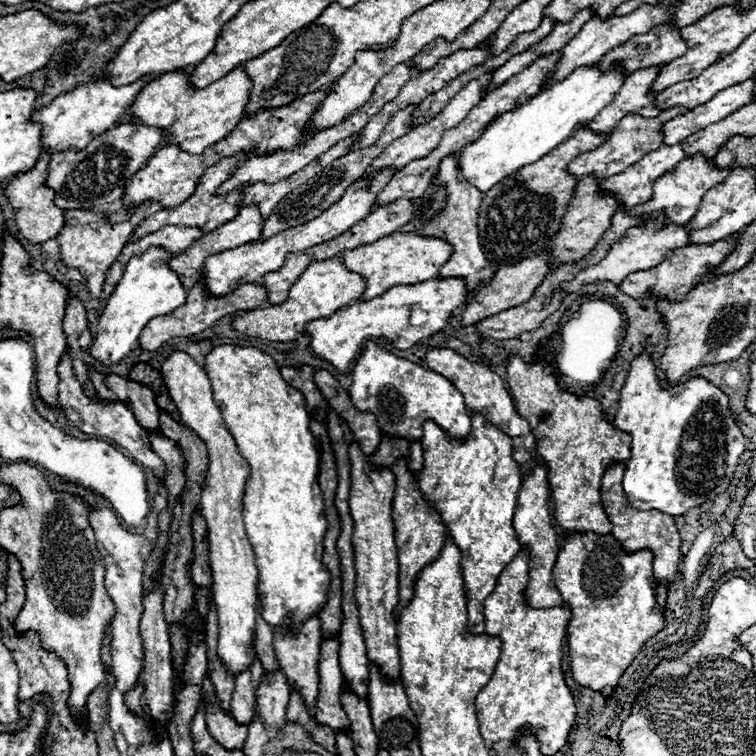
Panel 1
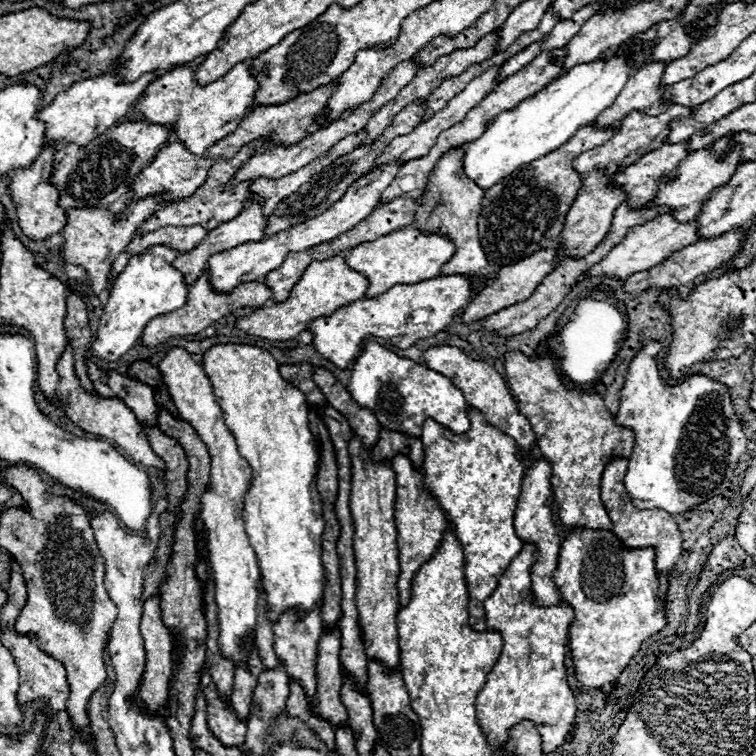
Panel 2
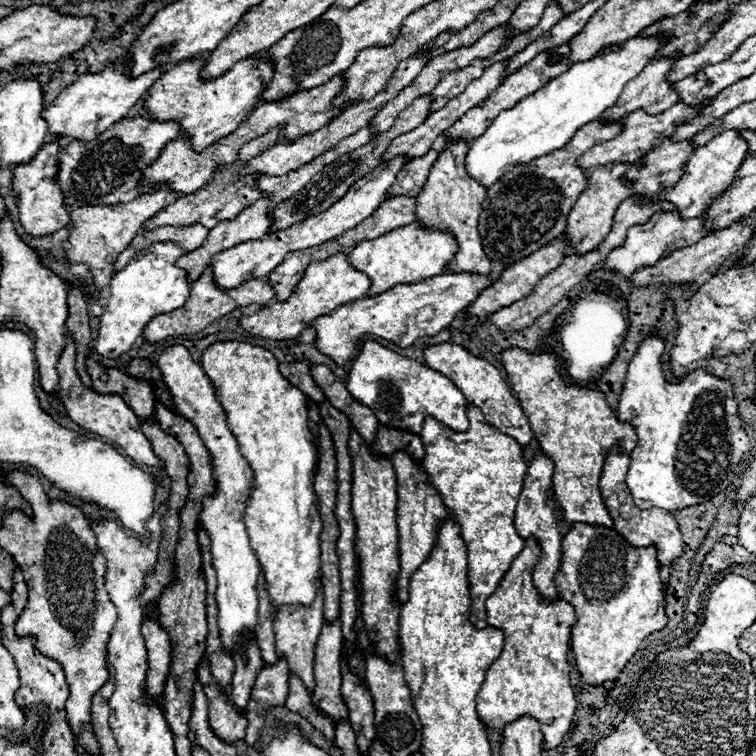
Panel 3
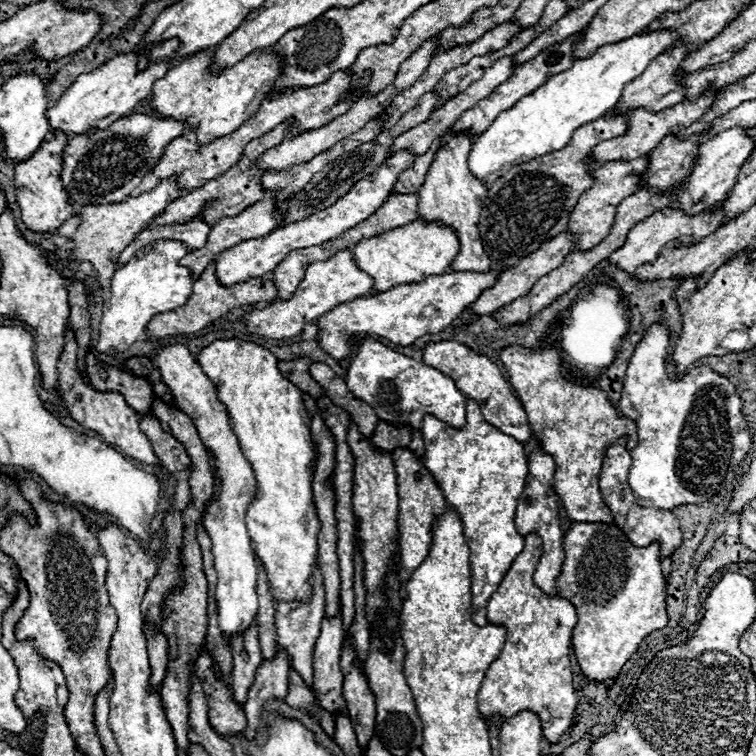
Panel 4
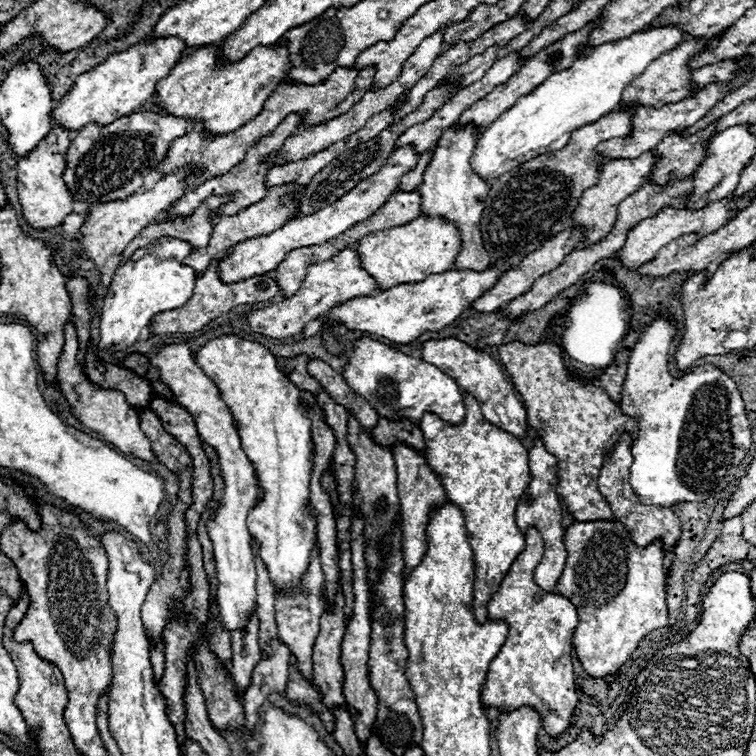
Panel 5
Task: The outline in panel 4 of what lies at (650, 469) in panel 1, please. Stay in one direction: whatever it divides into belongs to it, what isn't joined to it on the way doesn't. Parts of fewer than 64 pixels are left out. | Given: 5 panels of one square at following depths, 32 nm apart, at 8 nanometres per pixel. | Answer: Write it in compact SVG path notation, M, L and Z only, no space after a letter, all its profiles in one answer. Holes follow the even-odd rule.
M652 324L642 340L638 342L624 380L624 390L618 402L618 410L622 416L630 416L630 420L638 426L638 444L632 448L632 466L628 472L628 484L634 492L640 506L656 506L672 510L678 504L690 502L706 502L720 490L728 488L734 480L734 468L742 462L742 458L750 450L750 432L748 422L742 414L742 400L734 388L734 384L714 372L710 366L700 366L690 370L688 376L680 380L672 380L666 374L666 356L670 344L672 330L664 324Z

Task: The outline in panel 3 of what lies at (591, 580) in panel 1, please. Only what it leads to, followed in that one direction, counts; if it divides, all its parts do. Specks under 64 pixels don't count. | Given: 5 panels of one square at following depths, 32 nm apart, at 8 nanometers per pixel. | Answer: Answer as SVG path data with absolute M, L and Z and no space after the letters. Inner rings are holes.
M574 524L570 532L562 540L562 566L554 578L558 596L570 602L576 610L576 624L572 628L572 652L576 658L578 672L586 684L602 684L606 680L616 680L626 662L636 654L640 642L656 630L662 630L668 622L664 612L664 592L662 592L662 578L660 566L656 558L656 546L648 548L634 548L630 546L624 536L620 536L614 528L590 526L590 524Z

